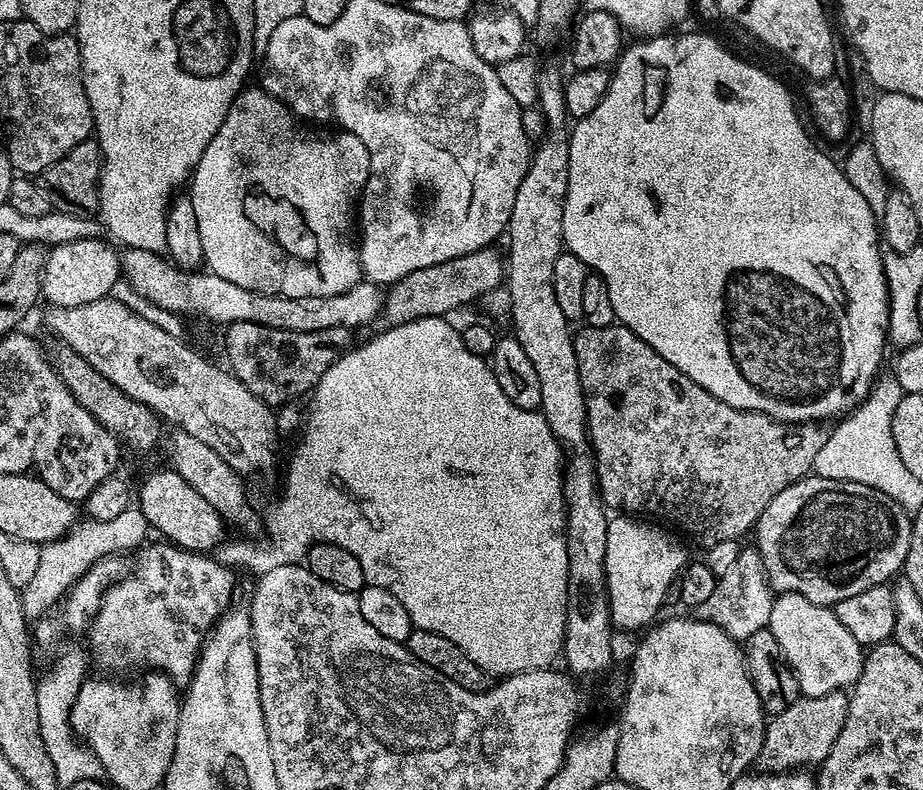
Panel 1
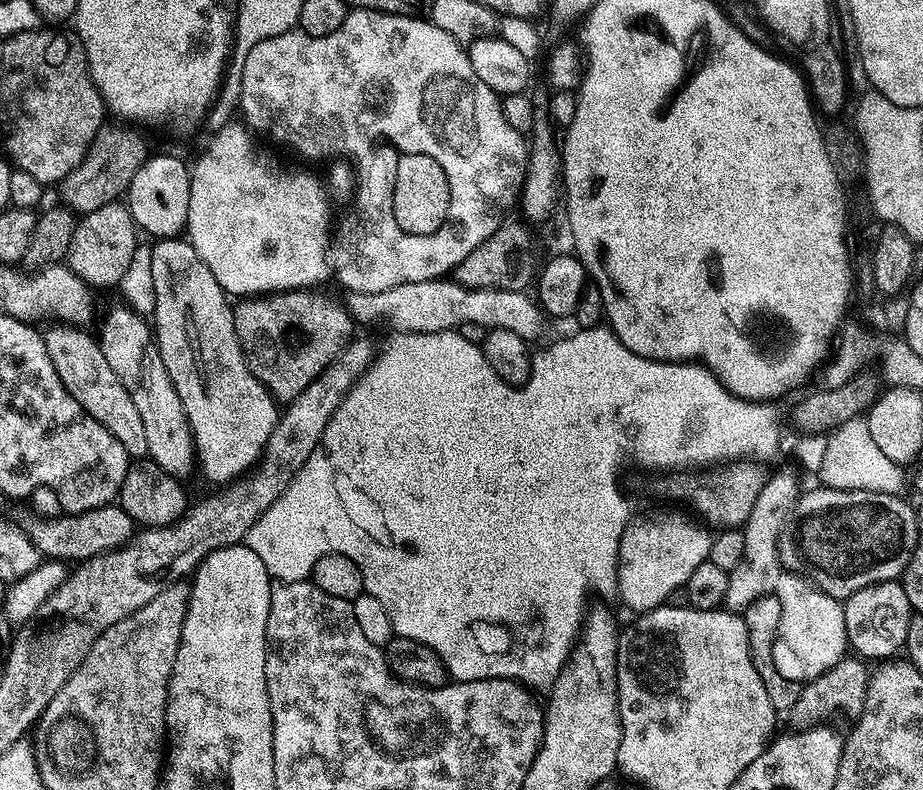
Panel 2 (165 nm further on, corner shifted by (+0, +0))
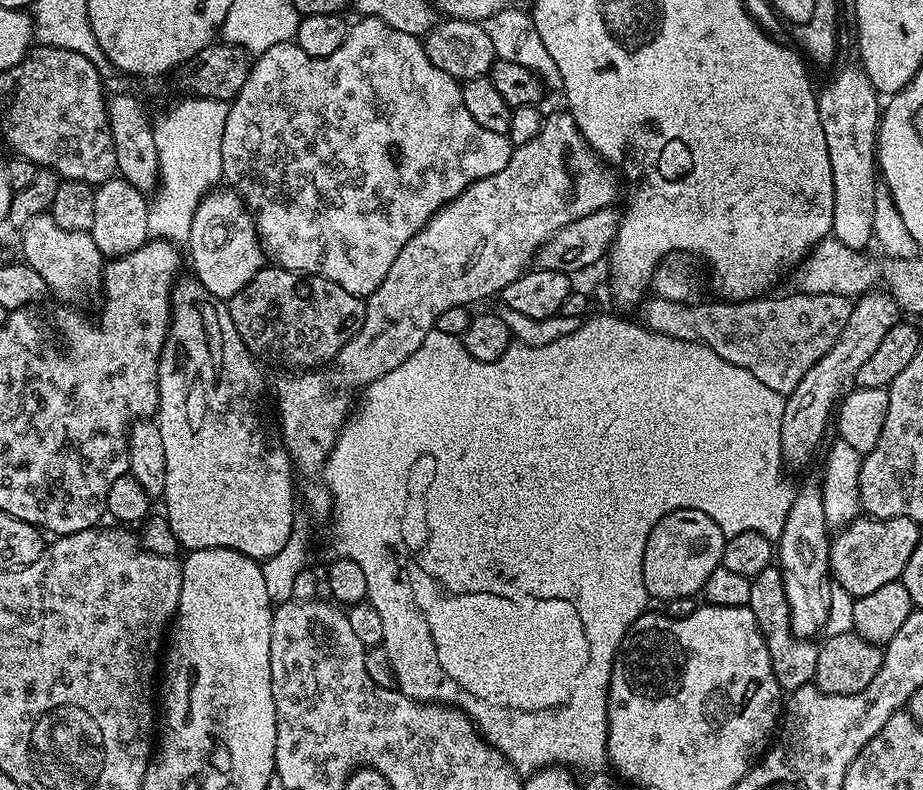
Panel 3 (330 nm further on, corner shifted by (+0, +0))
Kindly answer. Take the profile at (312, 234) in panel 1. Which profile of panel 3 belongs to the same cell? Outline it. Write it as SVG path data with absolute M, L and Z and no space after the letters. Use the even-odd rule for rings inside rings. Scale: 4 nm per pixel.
M235 190L220 191L209 192L198 206L194 214L194 226L190 226L186 249L192 255L195 279L210 290L210 294L227 302L265 267L266 253L258 239L253 213L240 199L240 193Z

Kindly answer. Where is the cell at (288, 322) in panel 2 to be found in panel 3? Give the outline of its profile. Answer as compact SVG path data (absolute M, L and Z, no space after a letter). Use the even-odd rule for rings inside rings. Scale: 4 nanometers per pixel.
M279 266L261 268L260 272L254 274L254 278L250 278L250 282L246 282L246 286L242 286L242 290L238 290L238 294L231 296L226 303L230 318L234 322L234 330L238 330L238 334L249 352L253 354L265 352L266 355L281 360L288 367L285 369L288 370L320 370L325 367L323 364L331 365L335 361L336 355L342 350L342 346L346 346L346 342L350 342L350 338L354 338L354 334L358 334L358 330L362 330L362 322L366 318L365 301L361 297L350 294L350 290L342 290L342 286L338 286L338 282L330 282L321 276L305 276L303 272L291 272Z

